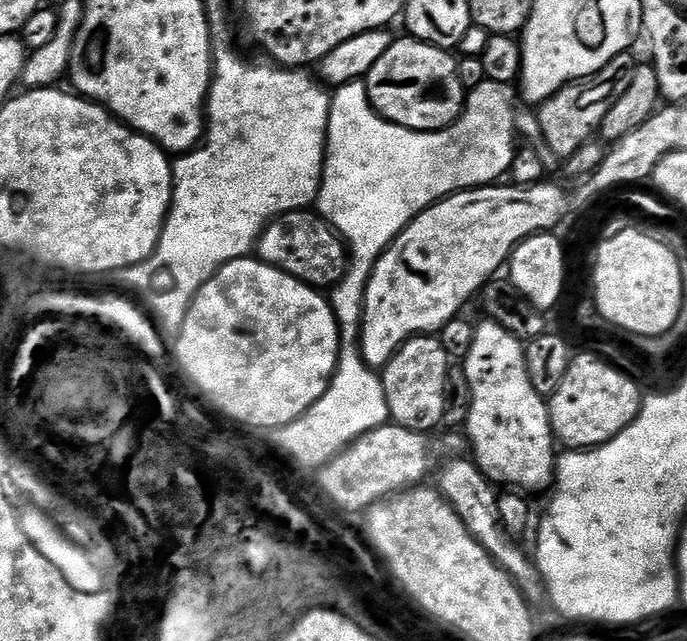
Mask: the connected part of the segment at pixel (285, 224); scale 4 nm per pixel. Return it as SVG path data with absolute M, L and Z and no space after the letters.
M312 210L288 212L285 216L273 220L260 234L258 256L264 263L282 269L287 276L293 276L295 280L301 280L303 284L309 286L321 286L320 284L335 286L343 280L346 271L346 245L344 241L324 221L323 216Z

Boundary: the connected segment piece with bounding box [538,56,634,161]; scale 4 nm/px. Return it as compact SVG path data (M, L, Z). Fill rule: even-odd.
M619 56L614 58L602 69L597 76L593 76L583 83L569 84L567 88L556 92L539 105L540 132L544 135L543 147L551 150L561 161L568 160L579 150L582 145L593 139L594 133L606 118L610 106L622 98L626 86L632 80L633 61Z

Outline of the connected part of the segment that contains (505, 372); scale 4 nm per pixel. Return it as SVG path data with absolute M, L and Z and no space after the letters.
M484 318L481 319L481 324L475 325L476 333L474 334L474 346L470 346L470 354L463 360L462 367L464 370L464 377L468 383L470 390L470 398L468 399L468 419L466 421L466 429L468 428L468 440L472 443L471 459L475 465L480 469L480 472L493 485L503 487L508 490L519 490L521 493L529 494L528 492L544 492L549 491L550 485L553 483L556 475L556 461L558 459L557 441L552 434L552 427L550 426L550 414L548 413L548 400L538 394L538 390L532 384L532 379L528 373L528 358L526 355L525 345L514 334L510 334L508 330L502 326L498 326L498 322Z

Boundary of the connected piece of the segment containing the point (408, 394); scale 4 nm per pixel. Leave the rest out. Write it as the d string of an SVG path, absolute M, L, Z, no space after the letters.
M425 334L406 340L382 369L391 423L425 434L431 433L431 428L441 427L444 424L444 412L448 409L446 386L449 367L446 350L435 335Z

